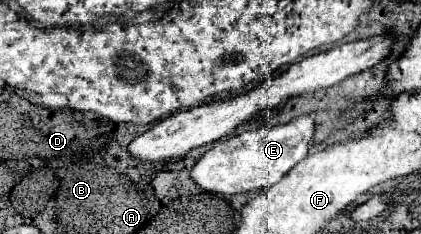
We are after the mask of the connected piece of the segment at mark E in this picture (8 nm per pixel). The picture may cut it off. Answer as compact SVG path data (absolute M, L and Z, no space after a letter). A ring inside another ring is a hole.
M303 114L287 124L247 130L239 136L215 142L211 150L207 150L193 166L191 178L203 190L215 192L219 196L271 188L275 182L287 176L301 160L307 158L315 126L315 114Z

